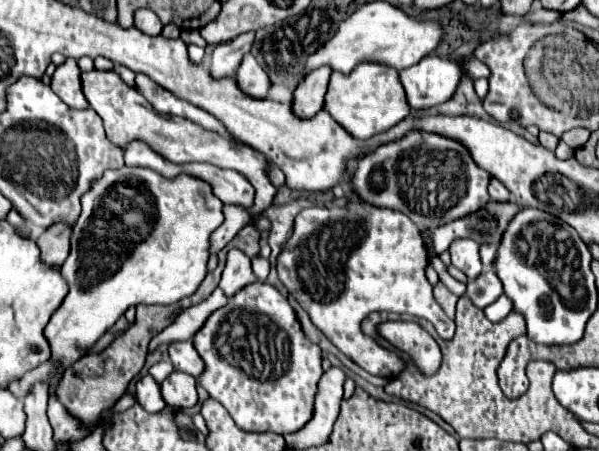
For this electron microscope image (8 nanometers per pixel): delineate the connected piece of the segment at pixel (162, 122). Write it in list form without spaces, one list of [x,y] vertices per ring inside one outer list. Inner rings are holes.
[[[93,69],[89,73],[81,73],[81,81],[83,81],[83,93],[89,105],[103,119],[103,127],[111,143],[125,147],[129,141],[141,139],[173,163],[203,161],[203,163],[211,163],[223,169],[235,169],[241,175],[245,175],[247,181],[255,187],[255,205],[251,207],[251,215],[257,215],[271,205],[273,195],[277,193],[277,187],[271,183],[267,175],[267,169],[271,167],[269,159],[263,157],[257,149],[245,143],[239,143],[233,137],[225,137],[225,135],[207,131],[187,119],[155,113],[155,109],[151,109],[151,103],[147,103],[145,97],[135,87],[123,83],[115,71],[95,71]]]

